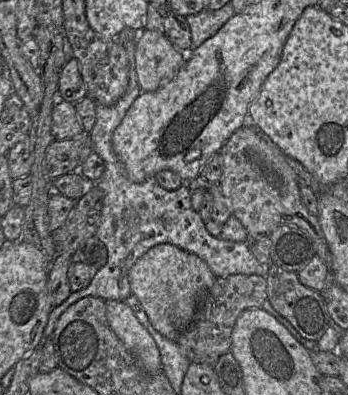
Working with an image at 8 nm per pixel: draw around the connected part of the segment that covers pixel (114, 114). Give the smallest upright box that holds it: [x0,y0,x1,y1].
[38,43,268,351]

